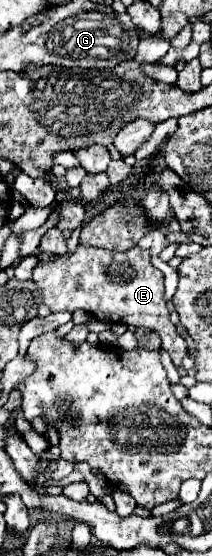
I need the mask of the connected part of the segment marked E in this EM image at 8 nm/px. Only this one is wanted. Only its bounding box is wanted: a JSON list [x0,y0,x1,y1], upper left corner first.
[34,247,186,365]

